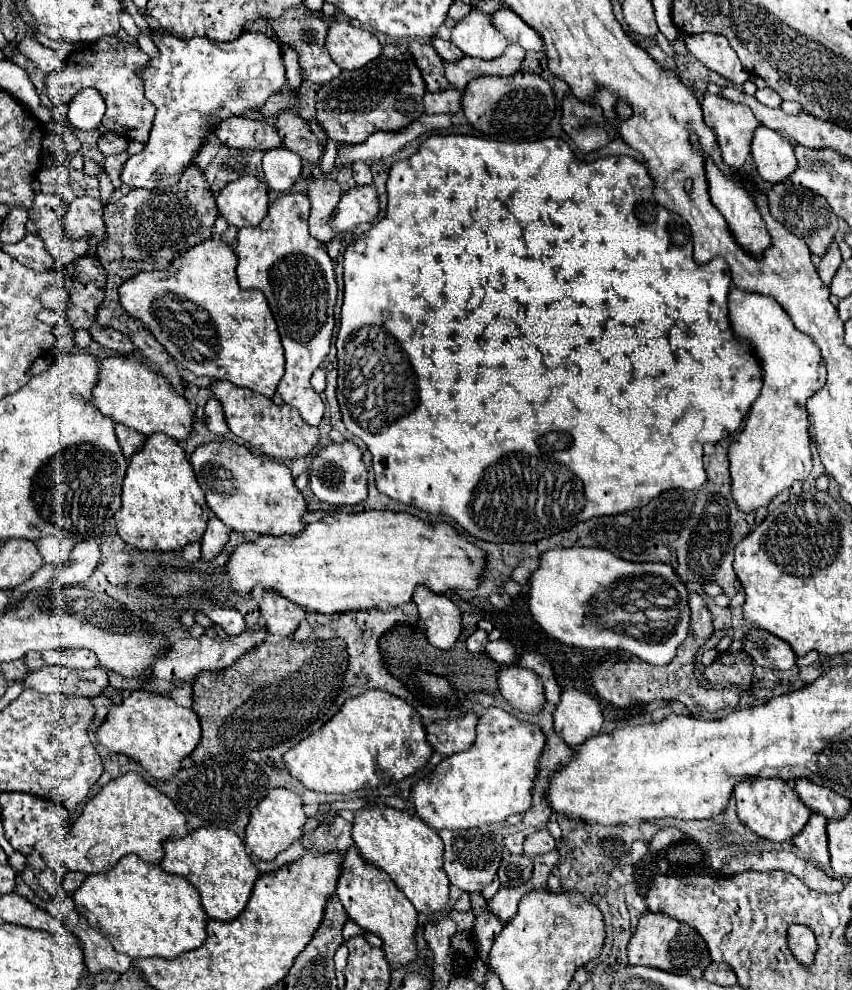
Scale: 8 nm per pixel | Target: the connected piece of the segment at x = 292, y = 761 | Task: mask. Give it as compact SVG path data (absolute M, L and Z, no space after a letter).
M369 690L349 698L327 724L287 750L283 762L289 776L313 792L349 794L403 780L417 772L431 754L433 748L425 740L425 728L415 708L389 692Z

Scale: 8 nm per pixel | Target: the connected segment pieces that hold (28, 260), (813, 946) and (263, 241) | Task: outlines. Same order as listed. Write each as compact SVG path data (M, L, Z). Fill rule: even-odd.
M27 234L17 244L5 244L5 246L1 246L1 250L7 252L9 256L13 256L19 264L23 264L35 272L45 272L53 266L53 258L51 258L49 250L45 248L43 240L33 234Z
M793 924L787 930L787 944L791 954L799 960L799 964L803 966L811 966L815 960L815 952L817 952L817 942L815 942L815 934L801 924Z
M283 194L275 202L271 202L269 214L259 226L239 230L235 254L239 258L239 264L237 264L239 286L245 290L247 288L261 290L279 326L281 344L285 348L285 376L277 388L277 394L285 400L285 404L295 406L307 424L317 426L323 418L325 406L323 406L321 396L313 390L309 378L313 370L319 368L325 356L329 354L331 334L335 326L333 306L335 306L335 296L337 296L337 282L335 282L335 272L333 272L333 260L329 258L325 246L319 240L309 236L307 218L309 218L309 198L305 194Z

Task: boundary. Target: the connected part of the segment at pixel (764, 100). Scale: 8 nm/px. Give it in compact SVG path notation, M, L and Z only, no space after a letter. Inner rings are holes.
M763 88L763 90L757 90L755 92L755 98L761 102L761 104L765 104L765 106L769 106L769 108L779 108L781 106L781 96L777 94L777 92L773 92L771 88Z

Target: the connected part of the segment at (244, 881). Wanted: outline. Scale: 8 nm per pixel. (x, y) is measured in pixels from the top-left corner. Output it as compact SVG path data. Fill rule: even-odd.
M199 828L189 832L185 838L167 840L163 844L163 850L165 858L161 862L161 868L167 870L167 874L187 878L197 888L201 894L201 904L209 918L231 922L245 910L259 870L253 866L243 840L235 832L223 828Z

